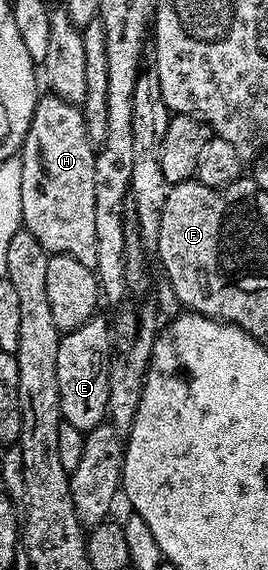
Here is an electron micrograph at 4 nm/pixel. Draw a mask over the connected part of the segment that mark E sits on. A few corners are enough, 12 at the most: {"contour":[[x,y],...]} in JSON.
{"contour":[[113,328],[62,333],[59,410],[84,434],[108,419]]}

